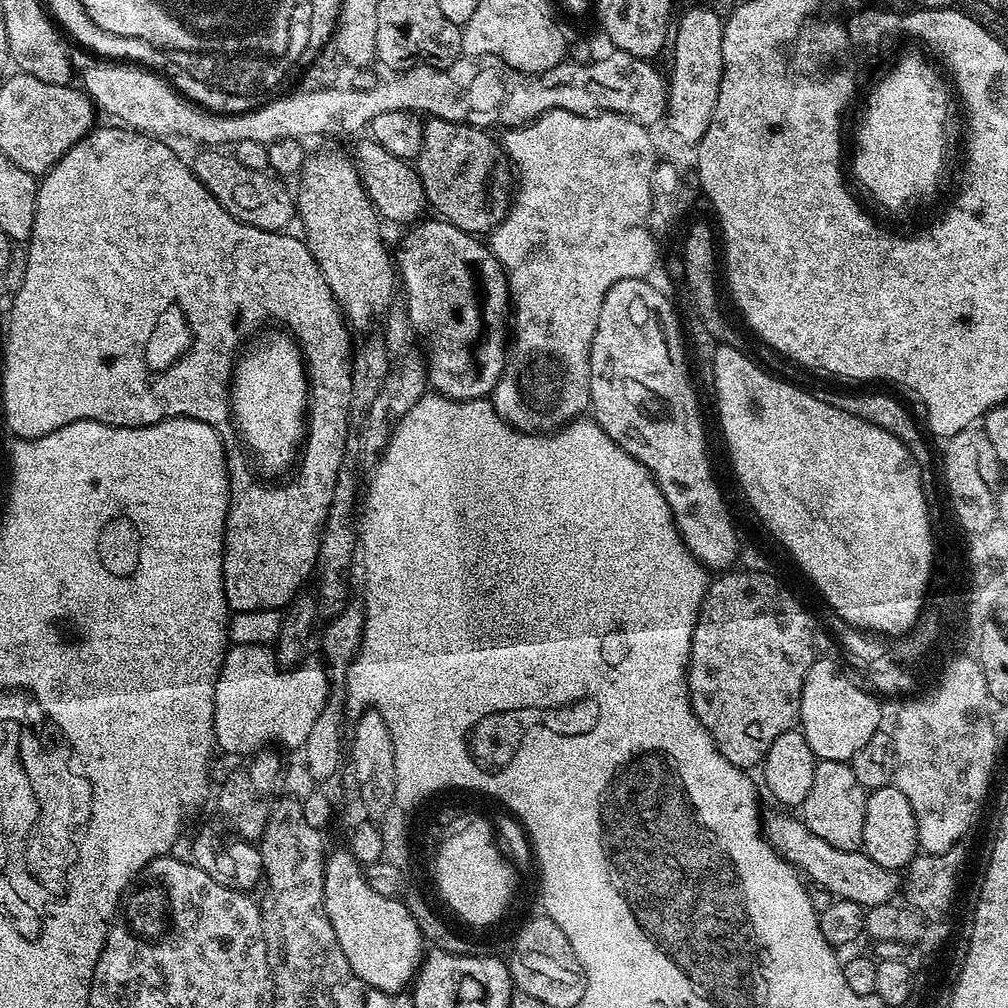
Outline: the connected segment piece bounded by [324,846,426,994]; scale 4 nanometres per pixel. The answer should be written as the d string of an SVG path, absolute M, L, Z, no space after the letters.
M341 846L337 852L329 851L324 861L324 905L330 918L330 926L334 926L334 934L338 934L338 946L346 954L346 962L354 970L365 986L374 986L378 991L396 994L405 985L411 985L420 971L421 961L426 955L426 943L423 936L417 933L415 922L409 917L404 902L394 902L391 896L379 896L378 890L370 890L361 867L352 851Z

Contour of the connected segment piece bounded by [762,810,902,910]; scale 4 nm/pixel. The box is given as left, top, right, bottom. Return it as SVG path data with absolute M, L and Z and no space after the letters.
M776 810L763 817L762 835L782 860L788 861L797 873L803 874L817 888L825 888L837 900L858 902L864 909L882 906L893 899L892 896L901 891L902 876L899 871L878 866L861 850L838 850L838 846L830 846L830 842L822 842L818 834L814 834L804 825L803 819L787 816L787 811Z

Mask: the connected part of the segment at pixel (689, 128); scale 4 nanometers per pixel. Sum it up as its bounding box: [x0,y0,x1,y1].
[666,8,724,146]

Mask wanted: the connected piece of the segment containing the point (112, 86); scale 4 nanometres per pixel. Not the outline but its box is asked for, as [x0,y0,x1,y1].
[83,62,295,146]

